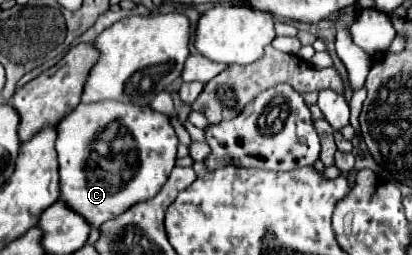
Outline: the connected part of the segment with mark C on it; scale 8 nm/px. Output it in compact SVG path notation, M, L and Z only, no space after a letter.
M102 101L94 105L80 103L72 113L68 113L58 123L56 151L60 163L62 199L72 209L78 209L78 213L82 213L82 217L86 217L94 227L100 227L110 217L124 213L130 205L152 199L162 189L166 177L170 175L176 163L176 149L178 149L178 137L174 127L170 125L170 119L164 113L154 111L152 107L132 103L126 105L118 101Z

